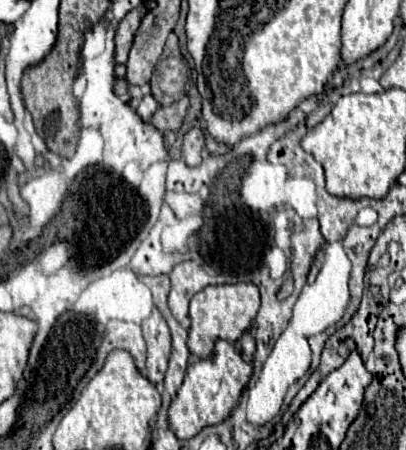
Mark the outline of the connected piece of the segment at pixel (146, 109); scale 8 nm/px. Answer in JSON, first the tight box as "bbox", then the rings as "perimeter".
{"bbox":[137,95,161,121],"perimeter":[[[145,95],[137,107],[137,113],[143,117],[143,121],[151,121],[153,113],[159,109],[161,105],[157,103],[157,99],[153,95]]]}

